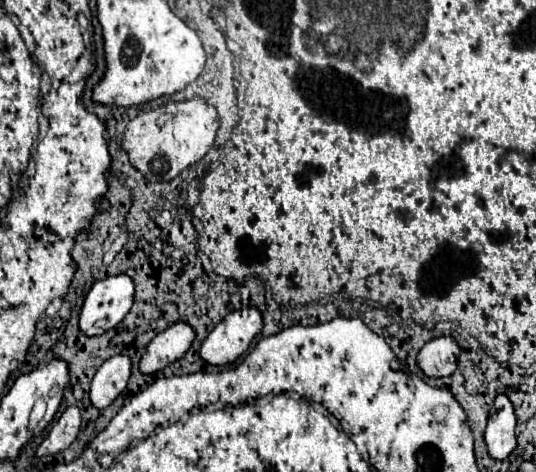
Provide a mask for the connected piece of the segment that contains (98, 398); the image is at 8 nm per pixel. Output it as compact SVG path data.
M115 355L107 359L95 373L91 383L91 403L97 409L109 407L119 393L127 387L131 375L131 359L127 355Z

